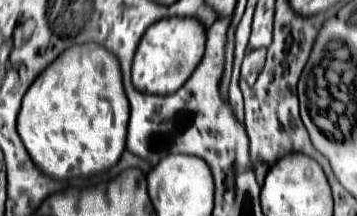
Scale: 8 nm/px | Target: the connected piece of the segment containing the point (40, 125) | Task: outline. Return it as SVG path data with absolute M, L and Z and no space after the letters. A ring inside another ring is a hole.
M85 43L65 49L29 87L17 117L17 133L41 173L67 181L71 177L89 177L111 169L125 151L129 121L129 101L121 83L119 61L105 47Z

